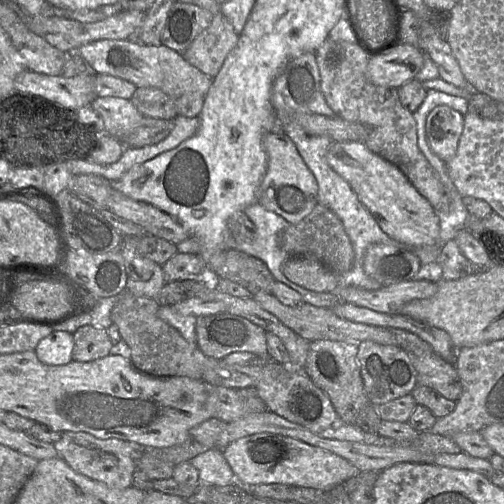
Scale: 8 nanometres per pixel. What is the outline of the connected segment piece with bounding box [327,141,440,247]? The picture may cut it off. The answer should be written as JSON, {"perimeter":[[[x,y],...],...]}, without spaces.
{"perimeter":[[[333,142],[330,146],[328,153],[327,153],[327,162],[329,166],[338,173],[344,180],[346,180],[353,191],[356,193],[360,202],[368,209],[368,211],[373,215],[375,220],[377,221],[380,228],[385,232],[390,238],[393,240],[406,245],[408,247],[422,247],[422,246],[431,246],[439,241],[440,237],[440,224],[439,218],[437,216],[436,210],[432,207],[427,199],[425,199],[410,183],[410,181],[406,178],[406,176],[402,173],[402,171],[395,166],[394,164],[390,163],[389,161],[385,160],[381,156],[371,152],[364,143],[361,142]]]}

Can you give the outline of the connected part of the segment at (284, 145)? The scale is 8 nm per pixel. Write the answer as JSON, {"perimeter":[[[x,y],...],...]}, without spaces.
{"perimeter":[[[276,130],[263,139],[267,169],[256,195],[256,202],[294,225],[307,217],[318,204],[318,184],[304,163],[296,146],[282,131]]]}

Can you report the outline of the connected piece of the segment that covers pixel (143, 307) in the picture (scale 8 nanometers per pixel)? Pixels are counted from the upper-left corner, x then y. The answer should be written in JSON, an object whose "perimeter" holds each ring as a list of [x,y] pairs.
{"perimeter":[[[126,289],[114,306],[111,319],[130,348],[131,364],[136,370],[154,377],[185,376],[201,380],[206,356],[197,344],[189,343],[177,329],[159,317],[159,308],[153,298],[136,296]]]}

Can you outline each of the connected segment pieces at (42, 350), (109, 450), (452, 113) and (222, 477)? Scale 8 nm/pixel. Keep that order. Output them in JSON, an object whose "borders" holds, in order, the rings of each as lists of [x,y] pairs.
{"borders":[[[[53,331],[39,341],[34,352],[44,364],[65,365],[72,361],[73,349],[73,334],[66,331]]],[[[65,431],[53,445],[58,452],[58,457],[65,460],[77,473],[103,482],[114,489],[123,490],[132,486],[132,476],[137,461],[127,452],[125,441],[117,438],[100,439],[86,432]]],[[[436,106],[426,119],[426,137],[430,149],[445,163],[456,154],[464,127],[464,115],[446,106]]],[[[211,448],[192,458],[189,463],[198,470],[202,483],[224,486],[235,482],[234,473],[221,449]]]]}

